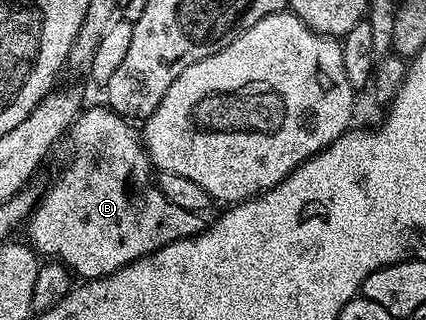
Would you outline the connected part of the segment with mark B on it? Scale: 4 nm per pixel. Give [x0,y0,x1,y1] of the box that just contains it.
[27,105,207,280]

